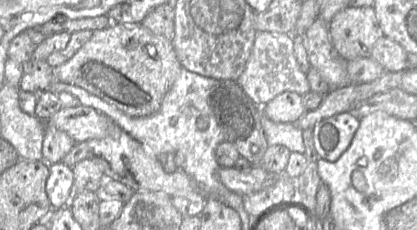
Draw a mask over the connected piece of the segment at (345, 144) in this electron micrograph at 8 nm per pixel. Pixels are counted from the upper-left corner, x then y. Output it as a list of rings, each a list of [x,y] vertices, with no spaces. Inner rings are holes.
[[[342,112],[317,122],[312,134],[319,157],[337,161],[351,144],[359,124],[360,118],[352,112]]]

